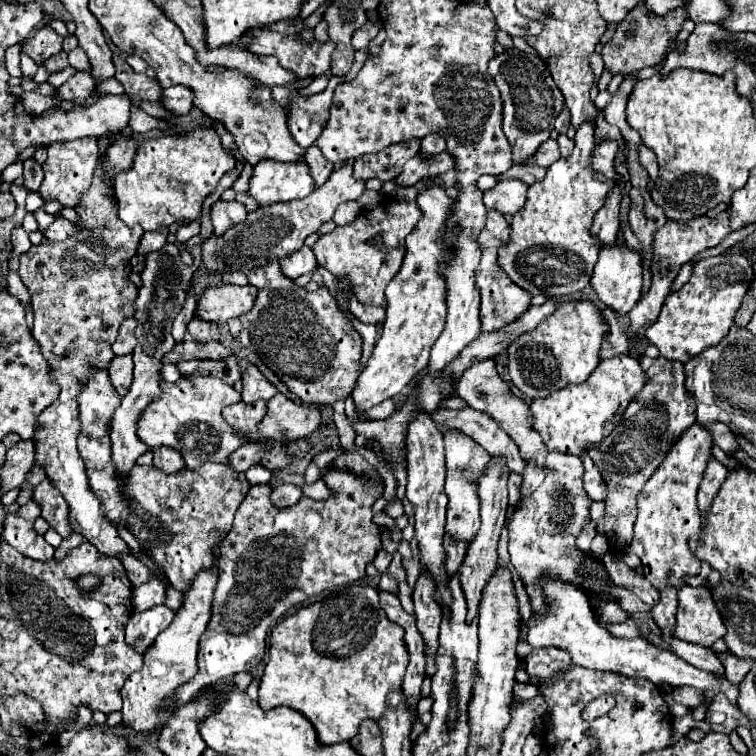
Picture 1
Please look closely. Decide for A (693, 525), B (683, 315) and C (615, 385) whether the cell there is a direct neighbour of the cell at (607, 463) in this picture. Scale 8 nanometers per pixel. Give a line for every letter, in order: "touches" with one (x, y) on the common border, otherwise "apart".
A: touches (650, 477)
B: touches (671, 360)
C: touches (625, 408)

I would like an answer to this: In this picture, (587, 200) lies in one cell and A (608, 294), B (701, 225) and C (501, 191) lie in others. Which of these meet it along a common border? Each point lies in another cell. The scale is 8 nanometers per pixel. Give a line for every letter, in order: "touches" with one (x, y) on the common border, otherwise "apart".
A: touches (593, 266)
B: apart
C: touches (524, 203)

